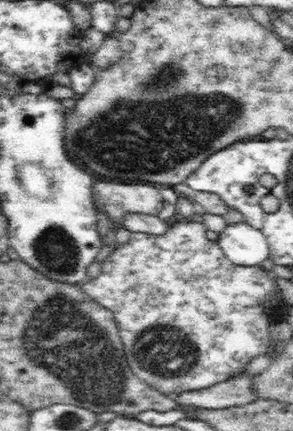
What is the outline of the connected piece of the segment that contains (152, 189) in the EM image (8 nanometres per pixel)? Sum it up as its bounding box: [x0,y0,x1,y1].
[93,181,165,233]

